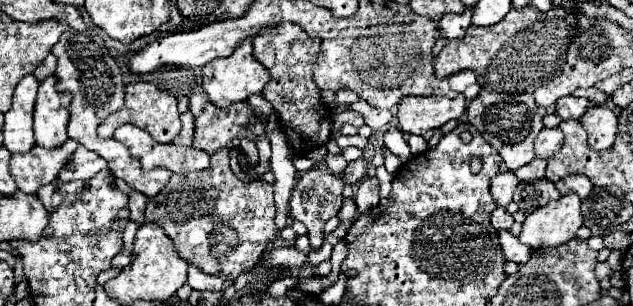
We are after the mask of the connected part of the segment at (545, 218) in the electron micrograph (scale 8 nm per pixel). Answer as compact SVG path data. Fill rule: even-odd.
M569 193L527 215L519 241L531 249L559 247L569 243L581 225L581 201L575 193Z

